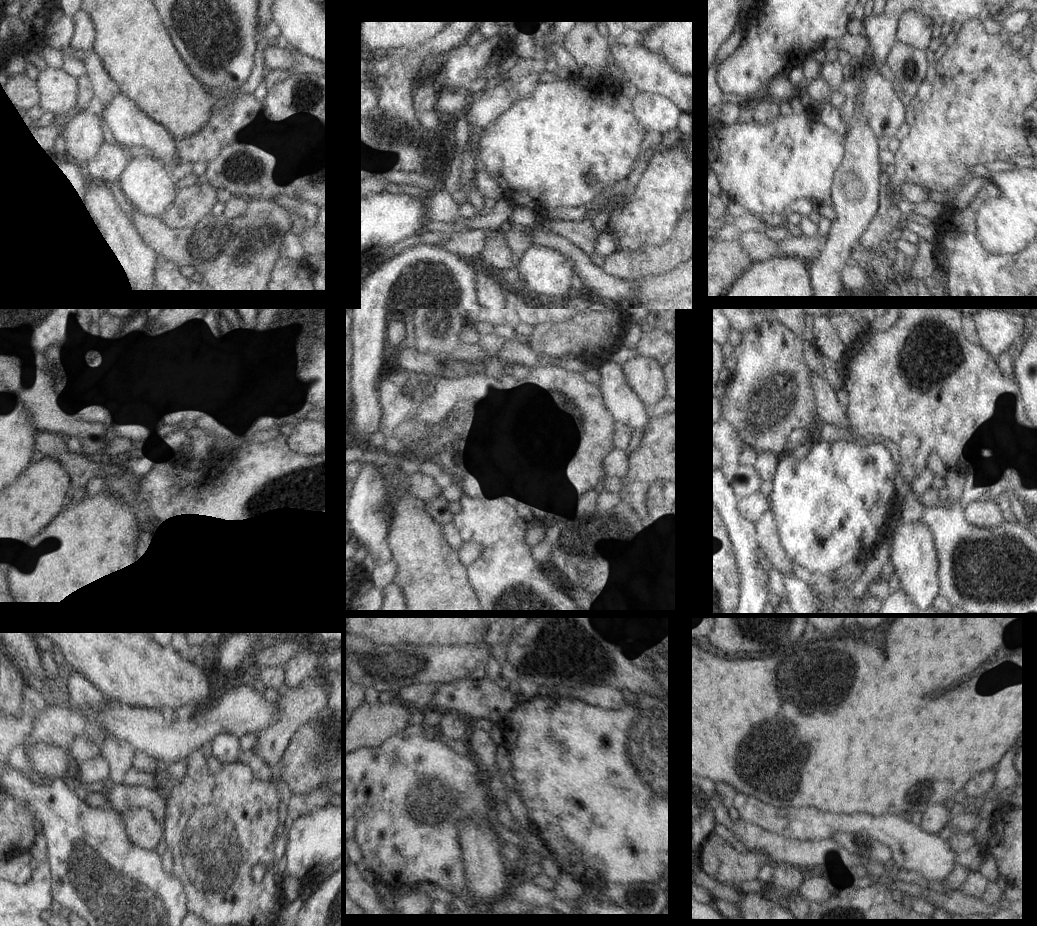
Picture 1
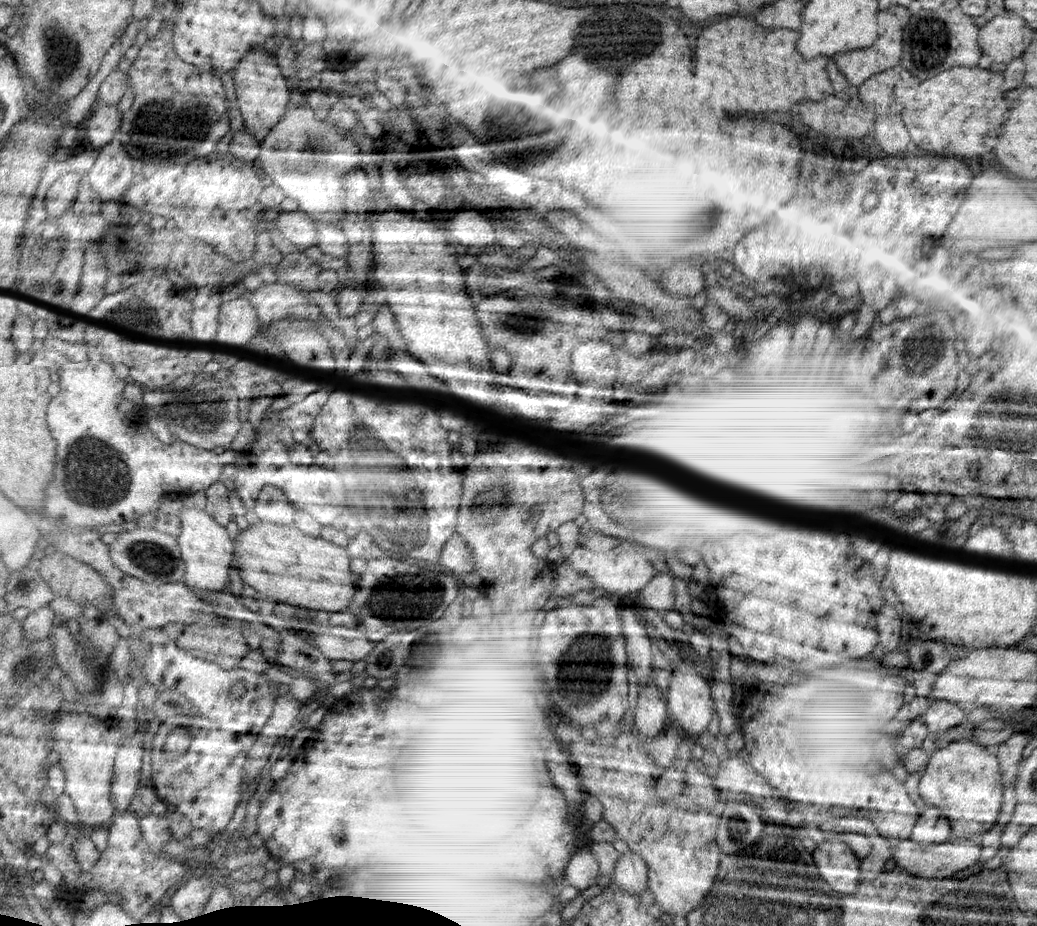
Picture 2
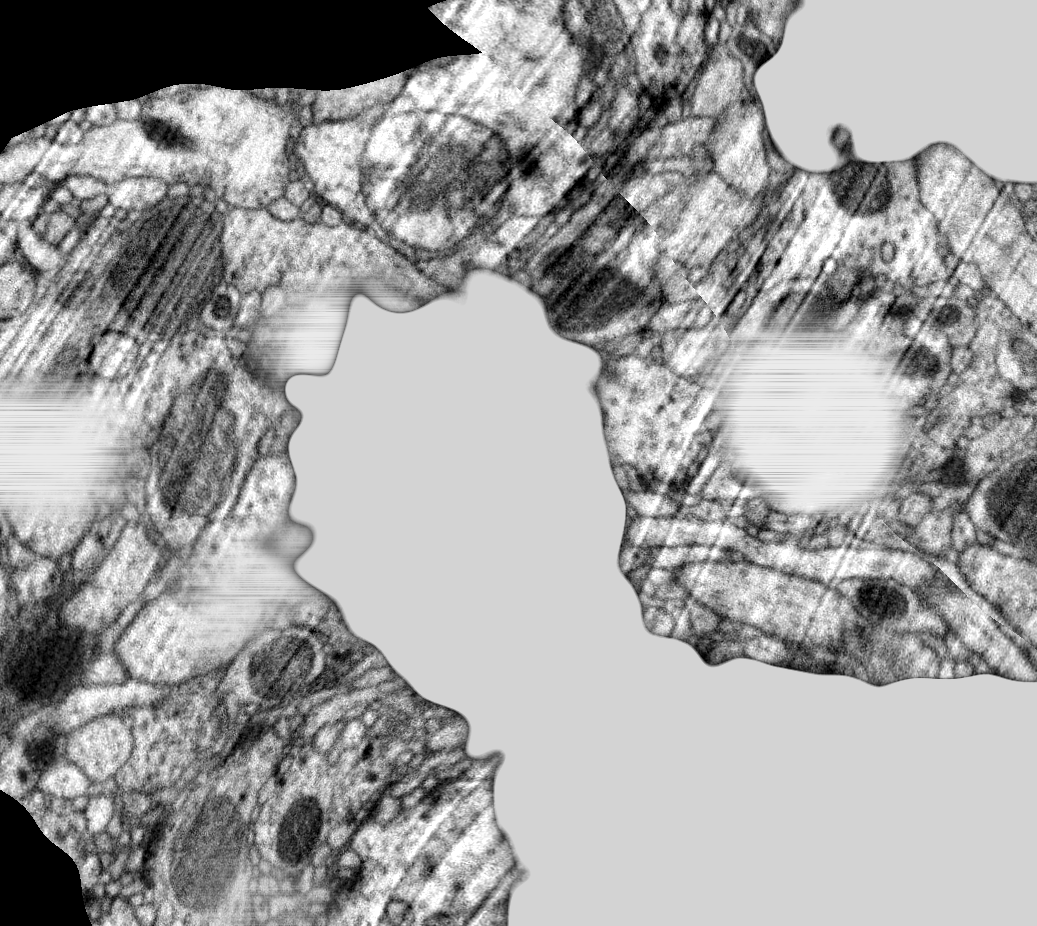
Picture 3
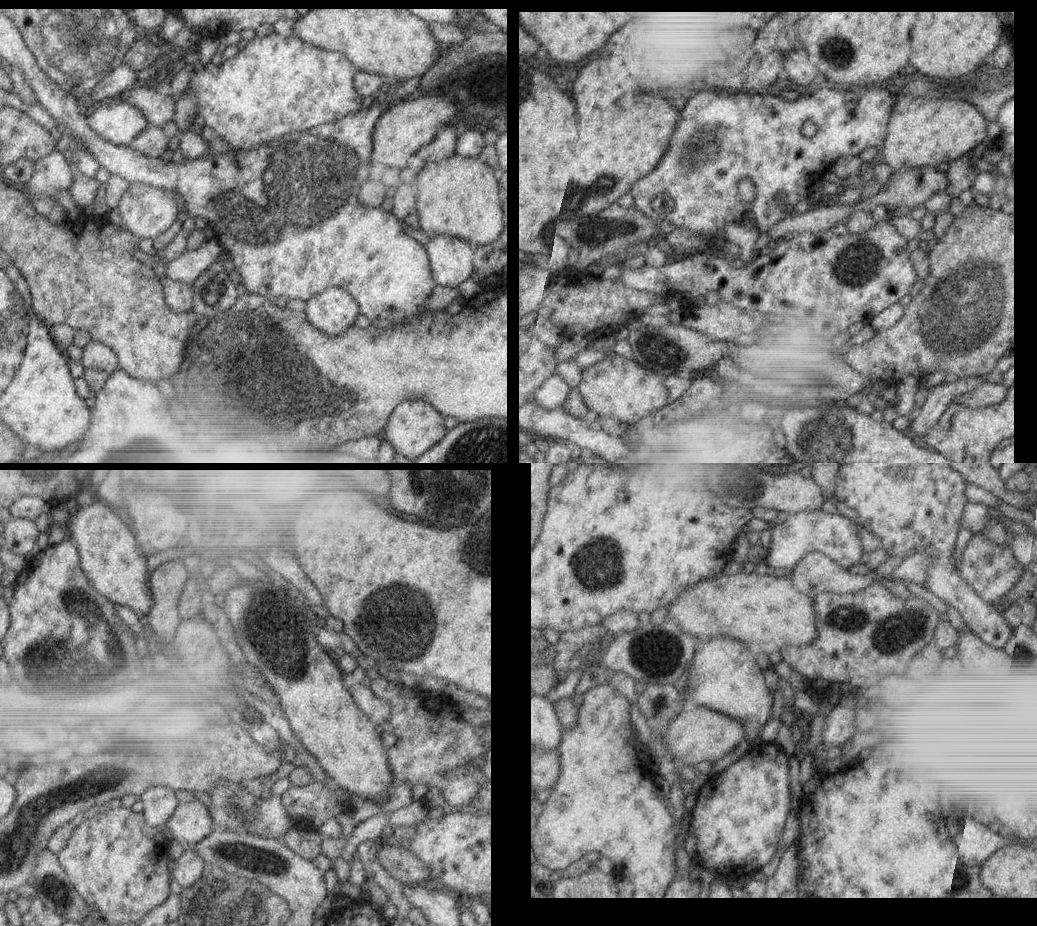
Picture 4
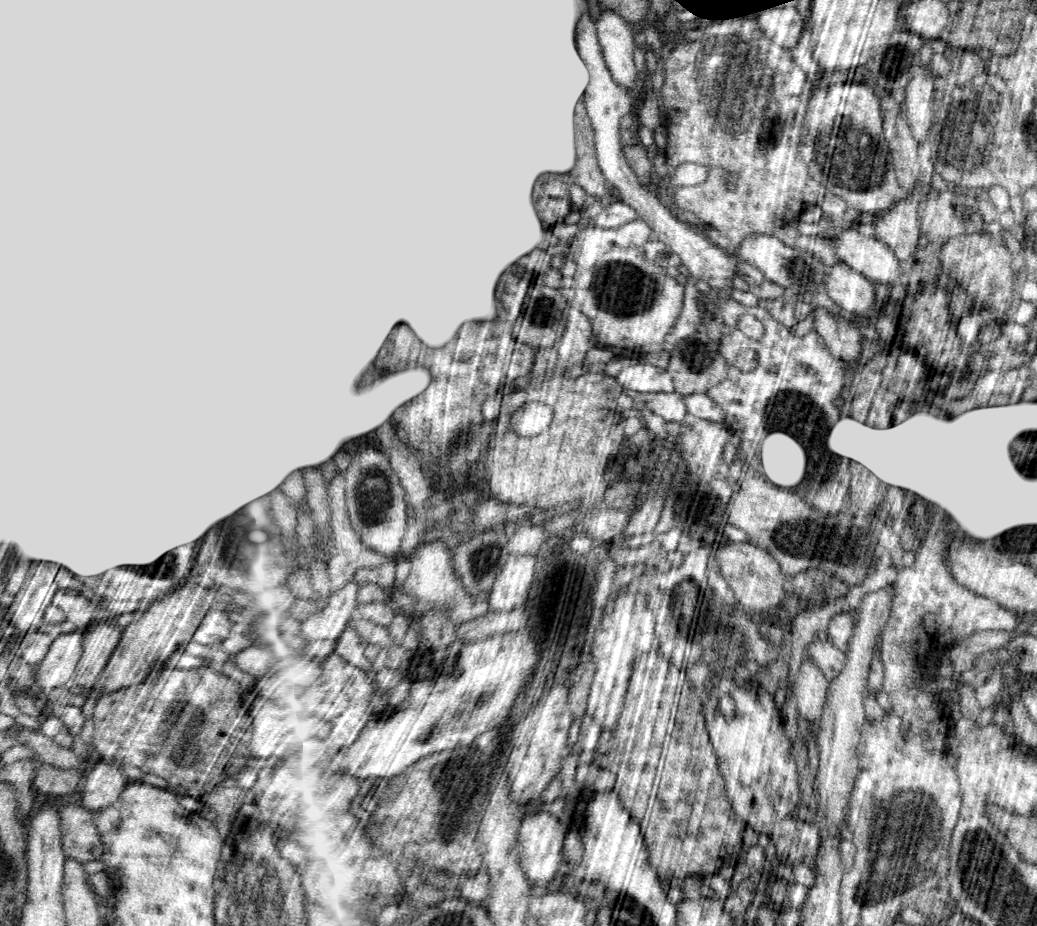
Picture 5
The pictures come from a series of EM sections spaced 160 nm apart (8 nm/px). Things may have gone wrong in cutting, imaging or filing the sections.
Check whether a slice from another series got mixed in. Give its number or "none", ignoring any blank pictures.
5

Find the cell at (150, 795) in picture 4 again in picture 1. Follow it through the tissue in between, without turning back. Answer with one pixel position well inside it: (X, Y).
(624, 407)

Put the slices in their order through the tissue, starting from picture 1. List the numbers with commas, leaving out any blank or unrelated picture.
1, 2, 3, 4

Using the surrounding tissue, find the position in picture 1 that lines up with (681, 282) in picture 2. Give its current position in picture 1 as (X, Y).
(923, 833)

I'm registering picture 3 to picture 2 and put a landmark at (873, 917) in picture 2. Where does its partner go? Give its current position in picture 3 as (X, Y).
(41, 343)

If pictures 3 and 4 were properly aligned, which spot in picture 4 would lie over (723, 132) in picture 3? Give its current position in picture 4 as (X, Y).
(729, 685)

